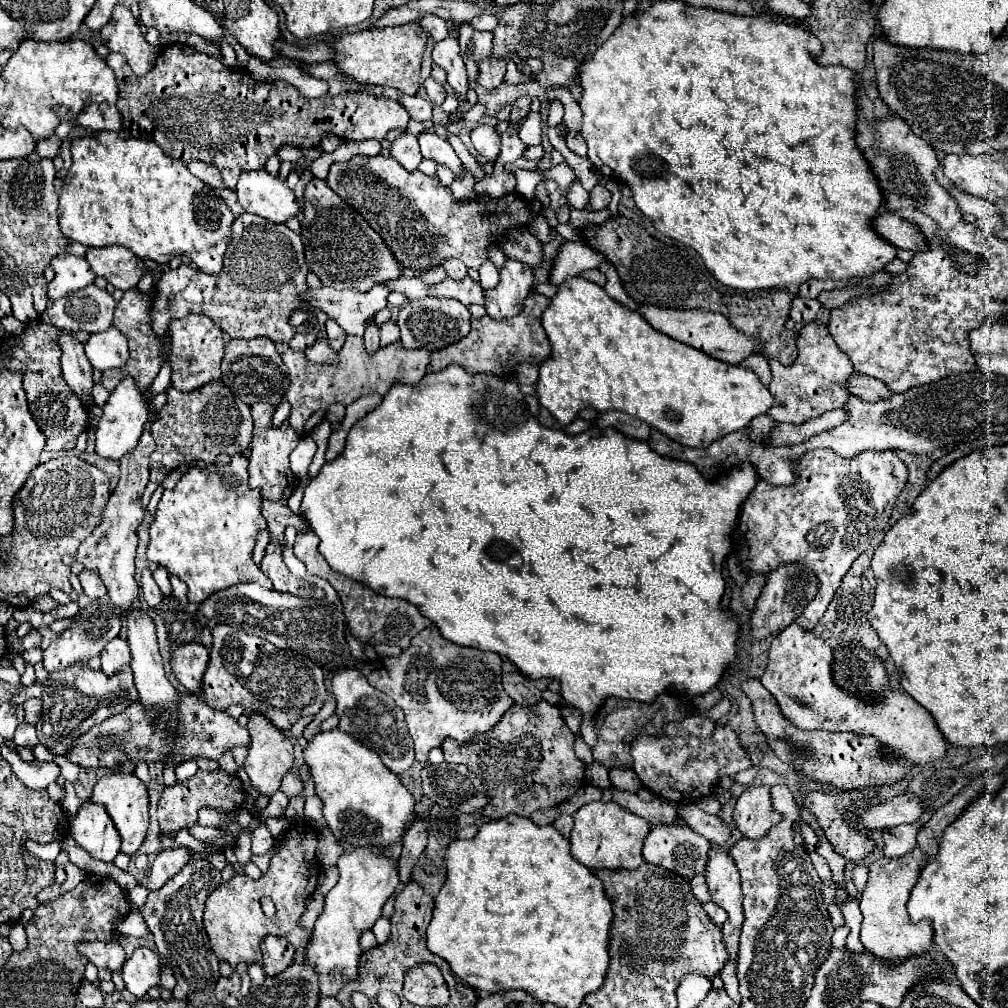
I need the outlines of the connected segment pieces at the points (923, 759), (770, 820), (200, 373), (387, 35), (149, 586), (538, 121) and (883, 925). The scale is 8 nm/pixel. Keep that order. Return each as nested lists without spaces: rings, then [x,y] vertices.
[[[796,623],[788,625],[774,637],[762,685],[778,701],[782,715],[798,729],[874,735],[888,747],[888,751],[892,751],[892,755],[900,755],[900,759],[908,759],[914,765],[938,761],[946,753],[948,743],[936,729],[932,715],[910,695],[888,691],[884,699],[864,703],[864,699],[856,699],[856,695],[848,695],[848,691],[836,685],[832,679],[832,647]]]
[[[748,787],[736,801],[734,823],[744,833],[744,837],[758,839],[768,833],[772,825],[776,825],[782,815],[772,807],[770,787]]]
[[[190,313],[182,319],[174,319],[168,325],[168,337],[170,337],[170,367],[172,367],[172,387],[176,391],[194,391],[206,383],[218,381],[222,377],[220,373],[220,363],[224,357],[224,339],[222,339],[220,327],[212,323],[206,315],[196,315]]]
[[[398,25],[384,29],[366,29],[352,35],[330,39],[336,49],[336,65],[340,71],[360,83],[396,87],[408,95],[418,93],[420,65],[426,49],[426,33],[416,25]]]
[[[144,569],[140,575],[140,589],[142,589],[142,599],[148,603],[148,607],[156,607],[162,599],[160,589],[156,587],[156,581],[152,577],[150,569]]]
[[[530,113],[520,127],[520,139],[526,145],[540,145],[542,141],[542,117],[540,113]]]
[[[916,847],[912,853],[906,853],[902,857],[896,857],[896,859],[882,857],[870,863],[870,877],[860,897],[860,911],[864,915],[862,929],[860,929],[860,941],[864,949],[870,955],[876,955],[876,959],[880,959],[884,965],[900,965],[906,959],[926,953],[928,947],[932,945],[930,921],[920,921],[912,925],[908,911],[906,911],[906,901],[926,861],[928,857],[924,857],[924,853]]]

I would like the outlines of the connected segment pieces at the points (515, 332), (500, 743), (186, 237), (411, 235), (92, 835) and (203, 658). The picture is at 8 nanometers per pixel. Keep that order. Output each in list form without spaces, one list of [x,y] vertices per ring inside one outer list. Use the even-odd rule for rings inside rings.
[[[532,293],[528,295],[524,309],[512,319],[494,321],[488,315],[482,319],[472,319],[472,329],[464,339],[460,339],[460,343],[454,343],[452,347],[444,347],[432,353],[428,371],[442,371],[450,363],[458,363],[468,373],[492,373],[492,375],[508,379],[512,369],[522,361],[540,365],[550,355],[550,341],[544,329],[540,327],[542,313],[548,305],[550,305],[548,297],[544,297],[542,293]],[[534,335],[538,341],[534,341]]]
[[[542,699],[532,707],[510,707],[492,731],[484,731],[484,735],[476,735],[476,739],[468,743],[446,739],[442,751],[448,763],[462,763],[480,775],[488,795],[488,805],[482,809],[482,815],[502,819],[508,813],[530,817],[530,813],[538,809],[552,809],[564,799],[570,799],[586,783],[586,763],[576,757],[572,745],[574,735],[560,707]],[[542,785],[548,785],[548,789]]]
[[[100,131],[92,137],[72,139],[72,167],[60,191],[60,231],[66,239],[86,247],[122,245],[136,257],[146,257],[156,263],[168,263],[174,255],[192,255],[192,263],[210,275],[222,269],[224,251],[230,239],[232,211],[216,195],[212,187],[194,177],[188,167],[160,151],[156,143],[122,137],[114,131]]]
[[[356,155],[344,163],[332,163],[326,181],[388,243],[400,267],[416,275],[440,267],[450,257],[460,259],[468,269],[480,269],[484,263],[484,239],[502,241],[506,231],[528,227],[536,217],[532,205],[518,193],[498,199],[480,195],[458,203],[450,187],[444,187],[438,177],[428,177],[420,171],[410,173],[396,159],[384,155]]]
[[[84,801],[72,821],[72,837],[100,861],[114,861],[120,851],[120,833],[100,803]]]
[[[196,641],[178,645],[170,655],[170,669],[174,677],[182,687],[186,687],[192,693],[200,691],[206,663],[208,663],[208,649]]]

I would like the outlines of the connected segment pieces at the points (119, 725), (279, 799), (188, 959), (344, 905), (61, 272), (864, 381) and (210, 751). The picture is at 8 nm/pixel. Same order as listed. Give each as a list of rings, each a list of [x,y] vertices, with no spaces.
[[[136,701],[126,711],[108,717],[104,723],[84,733],[80,741],[74,743],[72,751],[66,757],[82,767],[104,767],[110,771],[132,773],[136,767],[136,761],[164,761],[166,749],[168,747],[162,741],[160,731],[152,727],[152,719],[144,713],[144,707]]]
[[[278,791],[278,793],[272,795],[270,805],[256,817],[284,817],[286,807],[288,807],[288,797],[282,791]]]
[[[192,861],[180,869],[180,873],[176,873],[164,887],[160,887],[160,891],[152,891],[142,909],[164,965],[176,973],[178,983],[172,993],[176,999],[184,999],[196,991],[212,991],[220,977],[220,963],[208,943],[202,921],[204,903],[208,895],[220,885],[220,881],[220,871],[210,861]]]
[[[348,849],[338,859],[338,869],[340,879],[326,895],[324,911],[318,915],[312,929],[312,941],[306,947],[306,961],[314,967],[320,981],[320,993],[326,997],[334,997],[346,983],[360,975],[360,935],[362,931],[372,929],[382,917],[386,899],[400,883],[396,875],[396,863],[372,853],[370,849]]]
[[[60,253],[60,255],[56,255],[56,259],[52,259],[50,265],[54,269],[54,279],[48,283],[50,301],[62,299],[64,295],[78,291],[78,289],[94,283],[94,279],[96,279],[96,275],[92,273],[92,269],[84,257]]]
[[[856,373],[856,375],[850,377],[850,385],[852,385],[850,387],[852,395],[858,395],[864,401],[880,401],[880,399],[892,397],[892,391],[888,391],[884,387],[884,383],[880,383],[878,379],[860,375],[860,373]]]
[[[178,693],[180,695],[180,733],[182,733],[182,741],[178,741],[176,749],[172,751],[174,759],[178,763],[188,761],[188,759],[196,759],[198,755],[208,757],[208,759],[220,759],[226,751],[232,751],[238,745],[246,745],[250,743],[250,733],[246,727],[238,725],[238,721],[234,717],[230,717],[224,711],[214,711],[212,707],[208,707],[202,699],[198,699],[192,693]]]

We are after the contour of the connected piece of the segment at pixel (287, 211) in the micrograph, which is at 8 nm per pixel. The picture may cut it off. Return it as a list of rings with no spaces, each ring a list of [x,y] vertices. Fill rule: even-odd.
[[[244,171],[236,185],[240,205],[254,215],[286,223],[298,213],[298,201],[286,181],[260,171]]]

